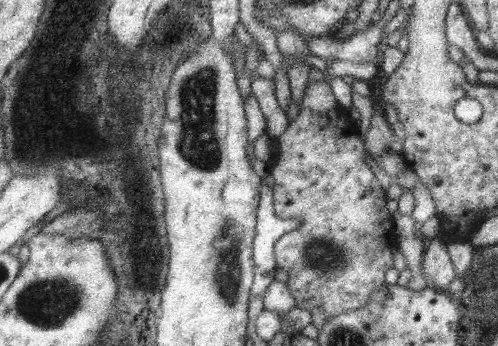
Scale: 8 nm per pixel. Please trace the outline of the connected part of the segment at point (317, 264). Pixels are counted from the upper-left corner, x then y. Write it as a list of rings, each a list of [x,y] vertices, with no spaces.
[[[310,80],[308,82],[305,94],[302,100],[301,109],[296,119],[288,124],[286,132],[282,132],[280,136],[273,139],[273,156],[269,162],[270,171],[268,174],[274,177],[274,212],[283,219],[296,218],[300,221],[298,228],[294,228],[291,232],[284,234],[274,246],[274,254],[276,257],[276,266],[278,269],[286,270],[289,274],[287,284],[291,295],[296,299],[296,306],[304,310],[312,312],[314,308],[321,306],[324,310],[326,320],[332,319],[336,315],[352,311],[355,308],[363,307],[368,303],[368,299],[372,297],[374,291],[384,285],[384,274],[389,268],[394,266],[392,257],[395,239],[392,237],[393,224],[391,221],[391,212],[387,206],[387,197],[384,189],[380,186],[380,181],[376,179],[374,170],[368,166],[365,160],[367,148],[365,140],[360,136],[360,129],[357,122],[350,118],[350,114],[344,110],[336,101],[332,93],[332,86],[328,84],[328,80]]]

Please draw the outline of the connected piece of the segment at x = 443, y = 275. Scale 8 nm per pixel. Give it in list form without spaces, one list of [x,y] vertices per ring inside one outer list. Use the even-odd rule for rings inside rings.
[[[428,241],[422,259],[423,274],[430,276],[441,291],[446,291],[450,282],[458,277],[447,248],[444,242]]]

